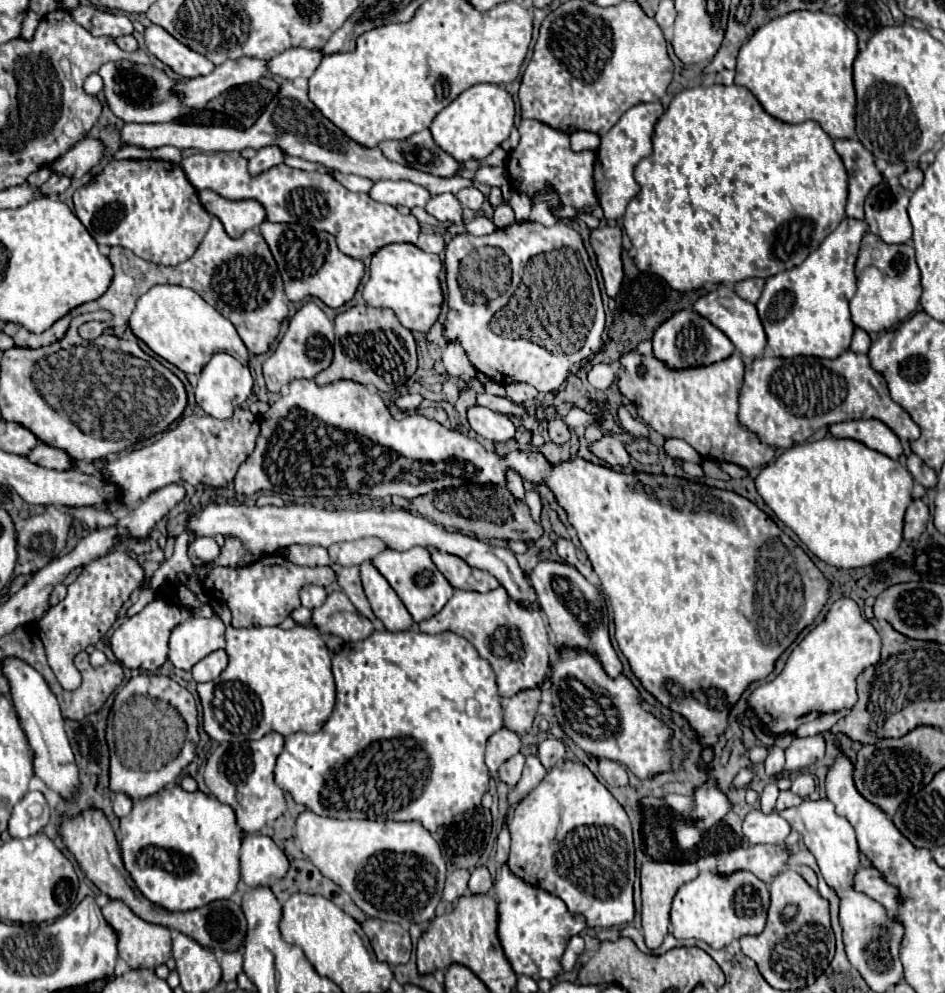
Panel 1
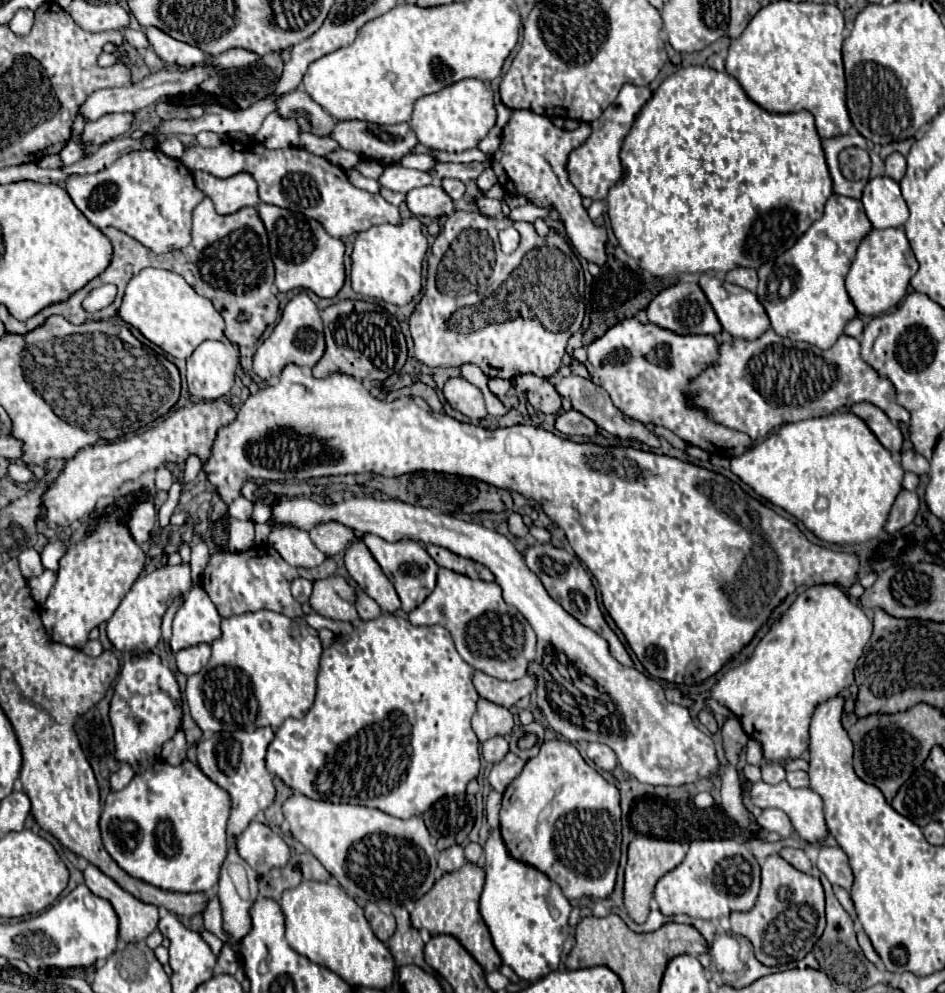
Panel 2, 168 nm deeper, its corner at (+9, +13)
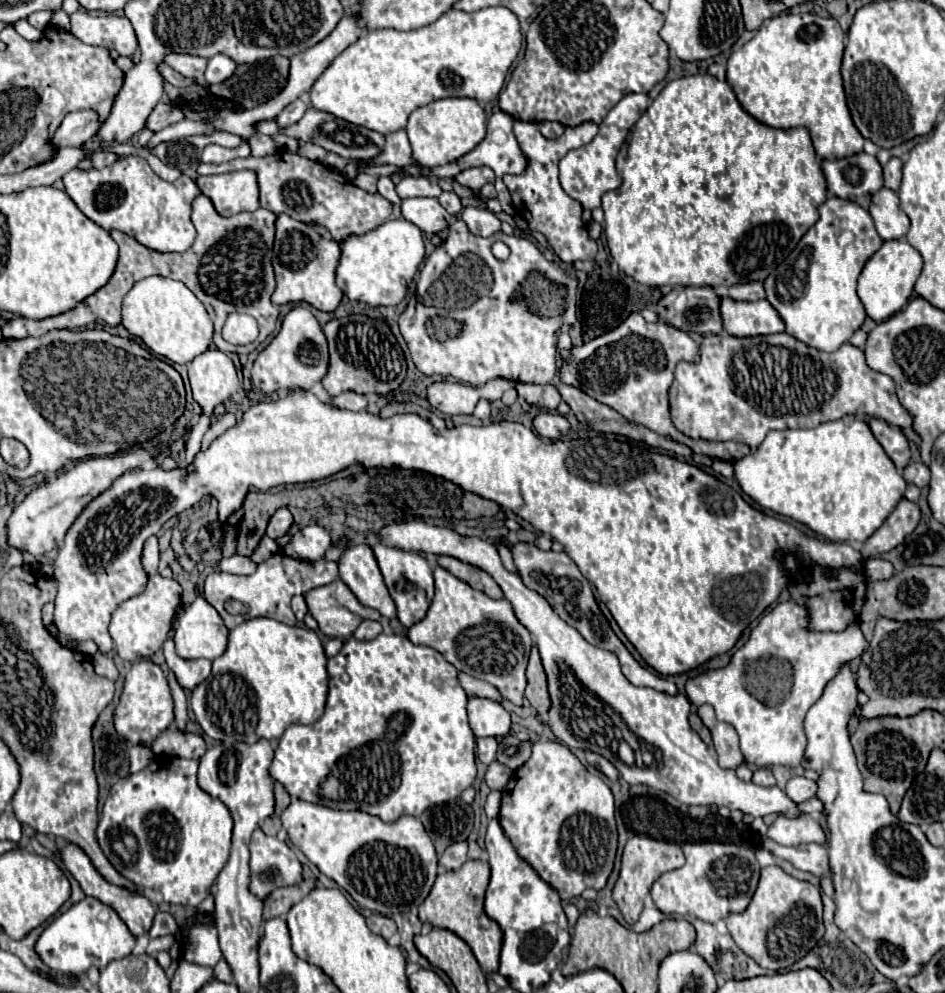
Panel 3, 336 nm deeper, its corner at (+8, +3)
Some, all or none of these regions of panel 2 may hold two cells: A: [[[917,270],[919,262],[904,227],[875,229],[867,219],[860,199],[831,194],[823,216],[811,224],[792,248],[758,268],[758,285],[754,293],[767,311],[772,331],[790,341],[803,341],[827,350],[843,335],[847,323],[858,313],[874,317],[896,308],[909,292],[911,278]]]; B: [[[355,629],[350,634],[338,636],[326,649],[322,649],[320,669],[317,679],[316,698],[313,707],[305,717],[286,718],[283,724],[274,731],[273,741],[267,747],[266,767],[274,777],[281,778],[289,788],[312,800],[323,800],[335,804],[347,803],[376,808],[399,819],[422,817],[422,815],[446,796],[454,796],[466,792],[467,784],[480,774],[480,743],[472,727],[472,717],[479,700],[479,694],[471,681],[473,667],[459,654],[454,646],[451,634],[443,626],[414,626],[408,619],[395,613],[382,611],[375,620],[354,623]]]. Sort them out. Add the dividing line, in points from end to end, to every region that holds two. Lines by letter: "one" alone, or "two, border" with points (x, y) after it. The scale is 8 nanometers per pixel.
A: two, border (873, 228), (857, 246), (854, 258), (845, 277), (846, 292), (857, 313)
B: one

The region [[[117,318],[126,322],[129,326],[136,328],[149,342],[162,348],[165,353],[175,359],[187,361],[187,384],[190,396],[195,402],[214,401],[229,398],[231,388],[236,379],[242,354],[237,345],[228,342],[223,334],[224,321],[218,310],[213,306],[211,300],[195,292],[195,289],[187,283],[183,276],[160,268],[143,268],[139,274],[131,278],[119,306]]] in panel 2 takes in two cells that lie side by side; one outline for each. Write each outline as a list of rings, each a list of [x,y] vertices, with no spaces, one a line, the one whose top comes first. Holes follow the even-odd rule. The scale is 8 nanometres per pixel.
[[[143,268],[139,274],[131,278],[119,306],[117,318],[126,322],[129,326],[136,328],[149,342],[162,348],[165,353],[175,359],[186,360],[191,357],[195,348],[205,340],[224,341],[224,321],[218,310],[213,306],[211,300],[195,292],[195,289],[187,283],[183,276],[160,268]]]
[[[205,340],[199,344],[191,357],[186,359],[186,378],[192,399],[198,402],[229,398],[231,388],[236,381],[236,369],[240,365],[241,358],[242,354],[237,345],[228,342],[228,340]]]

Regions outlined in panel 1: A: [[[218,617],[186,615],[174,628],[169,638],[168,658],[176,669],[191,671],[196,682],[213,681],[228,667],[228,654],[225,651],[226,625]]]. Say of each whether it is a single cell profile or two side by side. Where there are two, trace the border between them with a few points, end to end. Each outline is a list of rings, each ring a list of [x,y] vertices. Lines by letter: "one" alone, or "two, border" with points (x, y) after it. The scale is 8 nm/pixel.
A: two, border (224, 649), (220, 648), (209, 652), (191, 670)

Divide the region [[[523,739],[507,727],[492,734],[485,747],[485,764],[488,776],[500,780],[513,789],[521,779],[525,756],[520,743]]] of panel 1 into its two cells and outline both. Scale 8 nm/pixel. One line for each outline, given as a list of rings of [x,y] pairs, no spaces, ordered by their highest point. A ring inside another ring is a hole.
[[[502,727],[500,731],[491,735],[485,747],[485,764],[490,778],[499,780],[500,766],[523,751],[520,747],[522,742],[523,739],[507,727]]]
[[[524,751],[518,752],[514,757],[505,761],[498,770],[499,780],[506,783],[510,790],[516,787],[521,779],[521,773],[525,765],[525,756],[526,753]]]

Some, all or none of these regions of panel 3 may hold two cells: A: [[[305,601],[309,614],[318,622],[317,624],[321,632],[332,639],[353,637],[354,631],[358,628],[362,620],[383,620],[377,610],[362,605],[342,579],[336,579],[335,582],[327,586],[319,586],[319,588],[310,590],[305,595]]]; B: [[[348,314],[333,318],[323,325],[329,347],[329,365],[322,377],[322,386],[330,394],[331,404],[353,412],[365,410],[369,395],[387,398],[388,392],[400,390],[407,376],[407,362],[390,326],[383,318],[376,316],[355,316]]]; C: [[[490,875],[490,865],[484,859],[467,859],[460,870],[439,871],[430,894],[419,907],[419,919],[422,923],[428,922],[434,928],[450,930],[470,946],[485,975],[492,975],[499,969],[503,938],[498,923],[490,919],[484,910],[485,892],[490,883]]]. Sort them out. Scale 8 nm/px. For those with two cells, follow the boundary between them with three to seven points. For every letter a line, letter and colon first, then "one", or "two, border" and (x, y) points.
A: one
B: two, border (367, 396), (364, 393), (347, 390), (331, 397)
C: one

